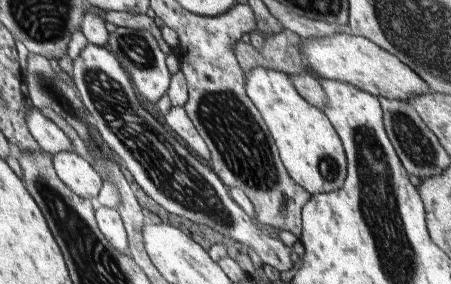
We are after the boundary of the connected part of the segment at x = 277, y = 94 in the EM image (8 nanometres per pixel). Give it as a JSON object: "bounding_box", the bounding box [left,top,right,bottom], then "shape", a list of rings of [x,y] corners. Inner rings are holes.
{"bounding_box":[246,67,347,195],"shape":[[[258,67],[246,73],[247,95],[263,115],[289,175],[312,195],[339,191],[347,178],[347,153],[326,113],[296,90],[291,76]]]}

